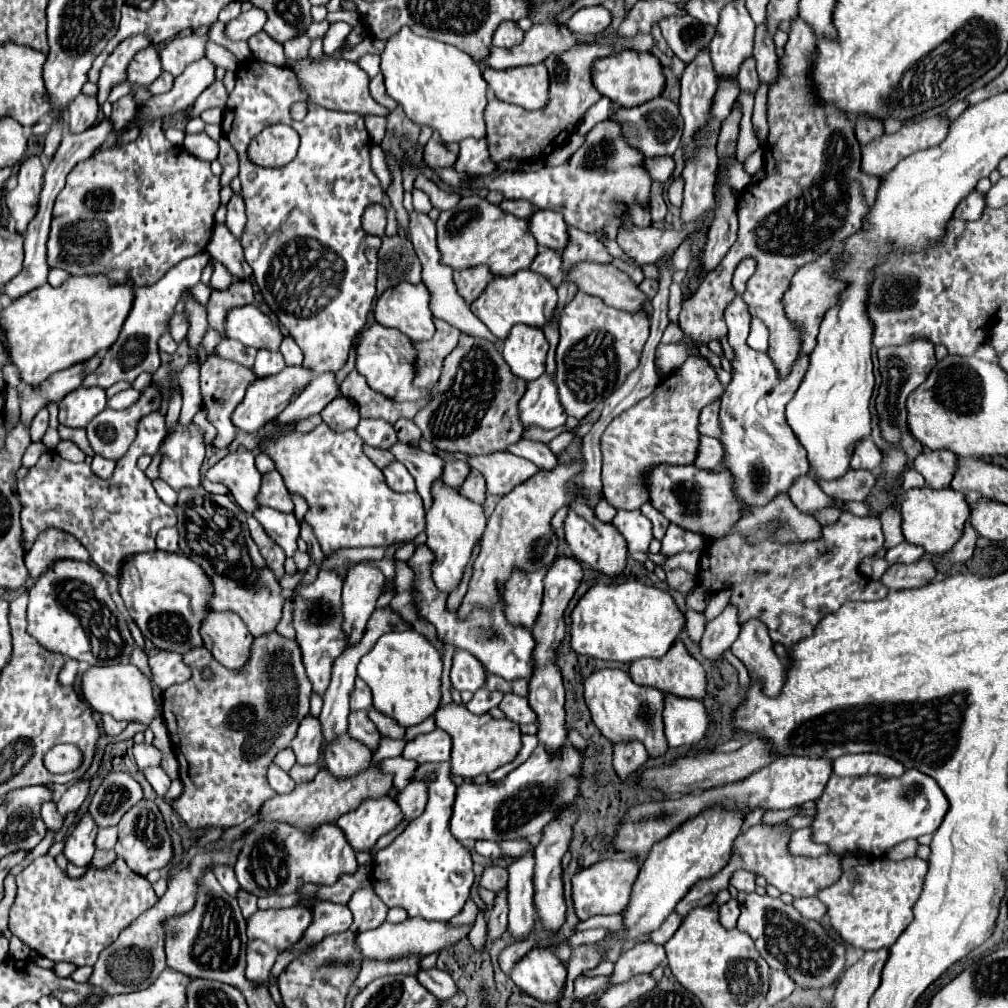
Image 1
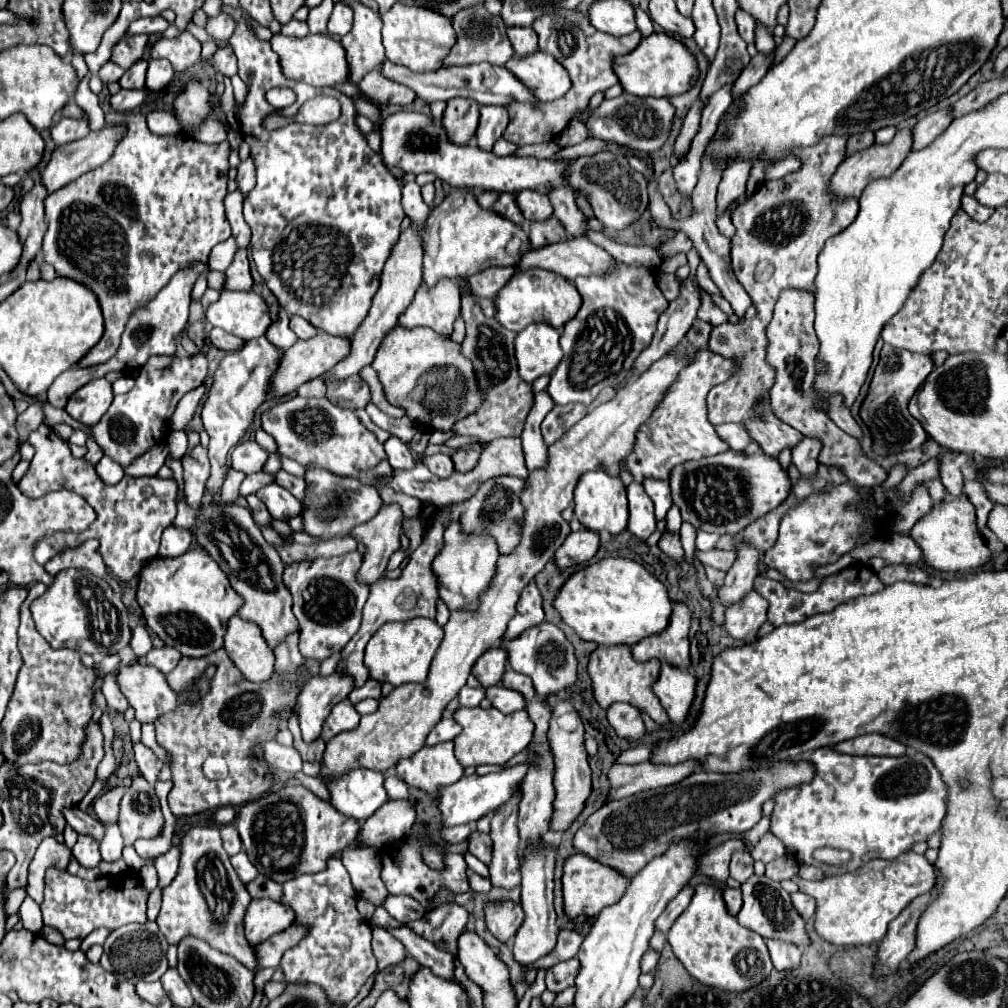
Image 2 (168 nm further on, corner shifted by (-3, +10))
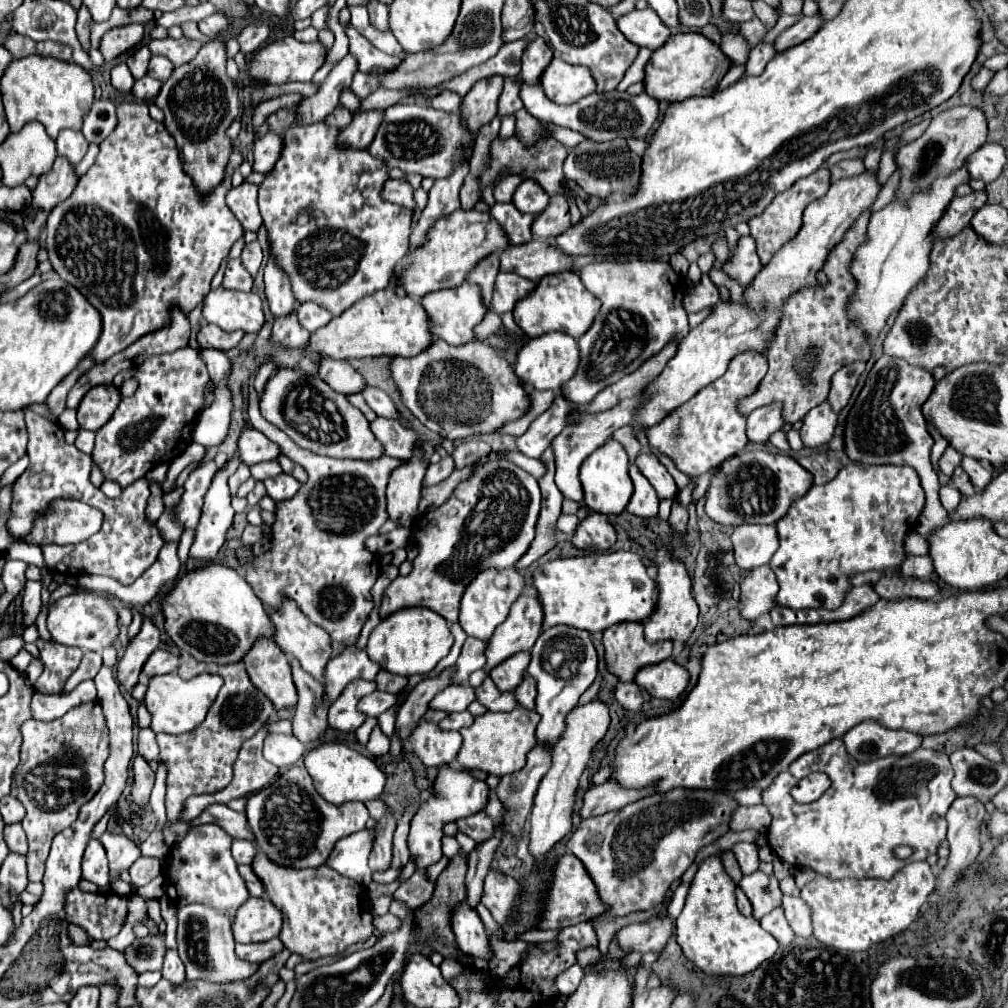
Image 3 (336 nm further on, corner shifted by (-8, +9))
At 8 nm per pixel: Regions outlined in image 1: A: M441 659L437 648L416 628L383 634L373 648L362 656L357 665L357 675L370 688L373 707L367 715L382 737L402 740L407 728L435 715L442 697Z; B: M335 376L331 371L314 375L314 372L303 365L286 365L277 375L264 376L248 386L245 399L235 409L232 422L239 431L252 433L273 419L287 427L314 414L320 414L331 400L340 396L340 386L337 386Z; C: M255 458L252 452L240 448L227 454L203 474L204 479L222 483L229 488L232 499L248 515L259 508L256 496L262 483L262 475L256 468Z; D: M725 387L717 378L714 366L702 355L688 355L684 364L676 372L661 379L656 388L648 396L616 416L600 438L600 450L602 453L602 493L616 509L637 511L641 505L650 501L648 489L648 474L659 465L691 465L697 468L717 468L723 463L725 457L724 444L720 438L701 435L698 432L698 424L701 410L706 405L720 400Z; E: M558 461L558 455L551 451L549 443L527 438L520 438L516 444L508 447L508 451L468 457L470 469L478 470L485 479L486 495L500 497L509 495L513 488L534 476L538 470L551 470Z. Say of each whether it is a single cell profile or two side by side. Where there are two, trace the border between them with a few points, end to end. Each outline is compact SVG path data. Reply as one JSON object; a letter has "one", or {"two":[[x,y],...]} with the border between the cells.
{"A":{"two":[[373,707],[389,715],[406,728]]},"B":{"two":[[314,375],[276,416],[276,419]]},"C":"one","D":{"two":[[701,435],[697,449],[694,463]]},"E":{"two":[[508,451],[510,450],[516,455],[532,461],[540,469]]}}

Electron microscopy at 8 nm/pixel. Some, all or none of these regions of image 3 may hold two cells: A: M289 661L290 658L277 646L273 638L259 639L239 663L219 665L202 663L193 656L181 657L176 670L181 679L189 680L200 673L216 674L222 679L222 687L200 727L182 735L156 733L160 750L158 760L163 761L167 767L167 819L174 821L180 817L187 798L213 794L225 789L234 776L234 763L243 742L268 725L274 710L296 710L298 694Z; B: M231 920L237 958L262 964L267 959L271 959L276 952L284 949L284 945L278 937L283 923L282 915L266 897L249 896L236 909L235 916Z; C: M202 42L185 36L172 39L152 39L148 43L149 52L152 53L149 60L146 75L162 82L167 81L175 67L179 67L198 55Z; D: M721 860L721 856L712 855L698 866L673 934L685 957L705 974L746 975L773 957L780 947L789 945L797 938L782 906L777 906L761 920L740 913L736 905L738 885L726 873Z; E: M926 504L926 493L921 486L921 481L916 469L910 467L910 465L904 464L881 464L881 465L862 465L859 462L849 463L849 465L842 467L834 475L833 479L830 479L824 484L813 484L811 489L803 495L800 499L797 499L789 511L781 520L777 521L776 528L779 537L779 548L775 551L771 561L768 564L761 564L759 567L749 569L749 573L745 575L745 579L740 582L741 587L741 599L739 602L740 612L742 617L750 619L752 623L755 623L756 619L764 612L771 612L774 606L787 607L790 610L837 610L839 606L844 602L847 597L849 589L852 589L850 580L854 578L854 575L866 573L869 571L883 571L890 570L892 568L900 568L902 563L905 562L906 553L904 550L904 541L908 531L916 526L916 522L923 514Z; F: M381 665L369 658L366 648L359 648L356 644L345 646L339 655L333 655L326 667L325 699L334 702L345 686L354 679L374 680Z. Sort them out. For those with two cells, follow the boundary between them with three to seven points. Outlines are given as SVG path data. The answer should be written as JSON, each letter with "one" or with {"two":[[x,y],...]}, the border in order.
{"A":{"two":[[242,662],[250,682],[272,704],[274,709]]},"B":{"two":[[277,937],[274,936],[267,940],[255,942],[236,943]]},"C":{"two":[[152,55],[163,55],[174,67]]},"D":{"two":[[760,920],[759,923],[780,946]]},"E":{"two":[[768,563],[778,584],[778,590],[773,600],[775,604]]},"F":"one"}

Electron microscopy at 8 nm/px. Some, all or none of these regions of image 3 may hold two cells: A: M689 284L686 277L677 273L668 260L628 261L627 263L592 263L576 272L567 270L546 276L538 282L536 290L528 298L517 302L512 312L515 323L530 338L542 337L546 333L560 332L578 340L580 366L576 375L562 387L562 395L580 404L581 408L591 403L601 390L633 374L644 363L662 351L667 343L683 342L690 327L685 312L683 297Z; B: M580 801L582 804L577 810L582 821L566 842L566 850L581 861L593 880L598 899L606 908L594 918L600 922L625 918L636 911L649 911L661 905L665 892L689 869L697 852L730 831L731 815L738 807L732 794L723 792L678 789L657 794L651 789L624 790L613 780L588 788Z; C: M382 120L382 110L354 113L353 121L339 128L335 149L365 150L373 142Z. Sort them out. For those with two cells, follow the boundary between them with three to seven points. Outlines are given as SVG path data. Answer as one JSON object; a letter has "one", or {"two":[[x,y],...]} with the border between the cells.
{"A":{"two":[[578,272],[582,284],[601,304],[592,320],[592,324],[577,339]]},"B":{"two":[[652,793],[616,810],[582,820]]},"C":"one"}

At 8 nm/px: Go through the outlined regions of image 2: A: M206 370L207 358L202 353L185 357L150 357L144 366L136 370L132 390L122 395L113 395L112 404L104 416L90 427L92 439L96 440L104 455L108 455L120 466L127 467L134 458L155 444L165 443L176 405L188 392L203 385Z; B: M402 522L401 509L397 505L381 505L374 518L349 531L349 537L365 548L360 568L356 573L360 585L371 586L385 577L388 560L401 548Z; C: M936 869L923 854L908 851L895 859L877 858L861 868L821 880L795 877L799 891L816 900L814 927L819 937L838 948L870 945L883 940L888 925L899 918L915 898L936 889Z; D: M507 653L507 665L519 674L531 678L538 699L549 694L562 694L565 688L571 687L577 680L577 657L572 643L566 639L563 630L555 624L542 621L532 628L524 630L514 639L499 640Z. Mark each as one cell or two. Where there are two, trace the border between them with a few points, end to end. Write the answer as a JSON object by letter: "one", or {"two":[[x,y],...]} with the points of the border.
{"A":"one","B":"one","C":"one","D":"one"}

